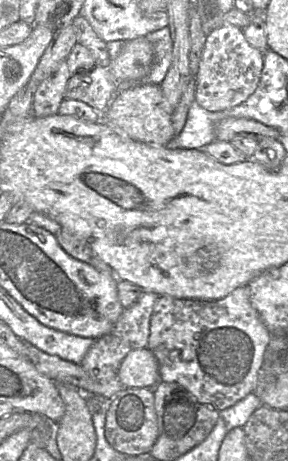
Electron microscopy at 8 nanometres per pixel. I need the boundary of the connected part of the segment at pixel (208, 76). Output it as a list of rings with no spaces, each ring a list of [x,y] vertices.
[[[222,25],[207,36],[196,76],[195,100],[213,112],[238,106],[256,91],[263,68],[264,53],[248,42],[243,29],[234,25]]]

